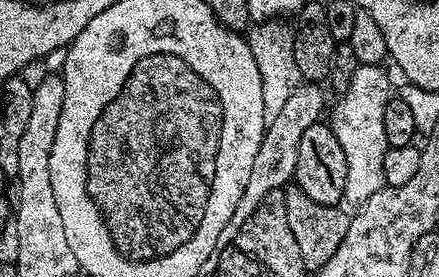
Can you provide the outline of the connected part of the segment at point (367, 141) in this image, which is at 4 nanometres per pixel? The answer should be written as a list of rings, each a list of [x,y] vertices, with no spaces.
[[[361,64],[350,79],[350,86],[339,93],[336,109],[332,112],[330,126],[346,154],[346,190],[344,200],[362,202],[370,194],[380,191],[384,183],[384,155],[389,146],[386,130],[382,130],[382,114],[386,114],[386,102],[393,91],[385,69],[379,64]]]

